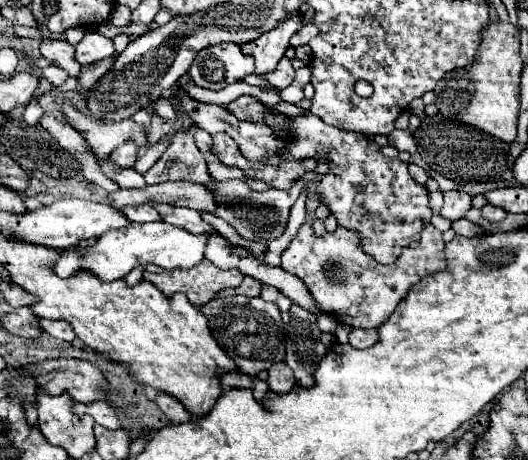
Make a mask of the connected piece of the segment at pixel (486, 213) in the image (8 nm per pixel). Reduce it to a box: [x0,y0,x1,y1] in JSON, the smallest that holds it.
[481,206,507,222]

